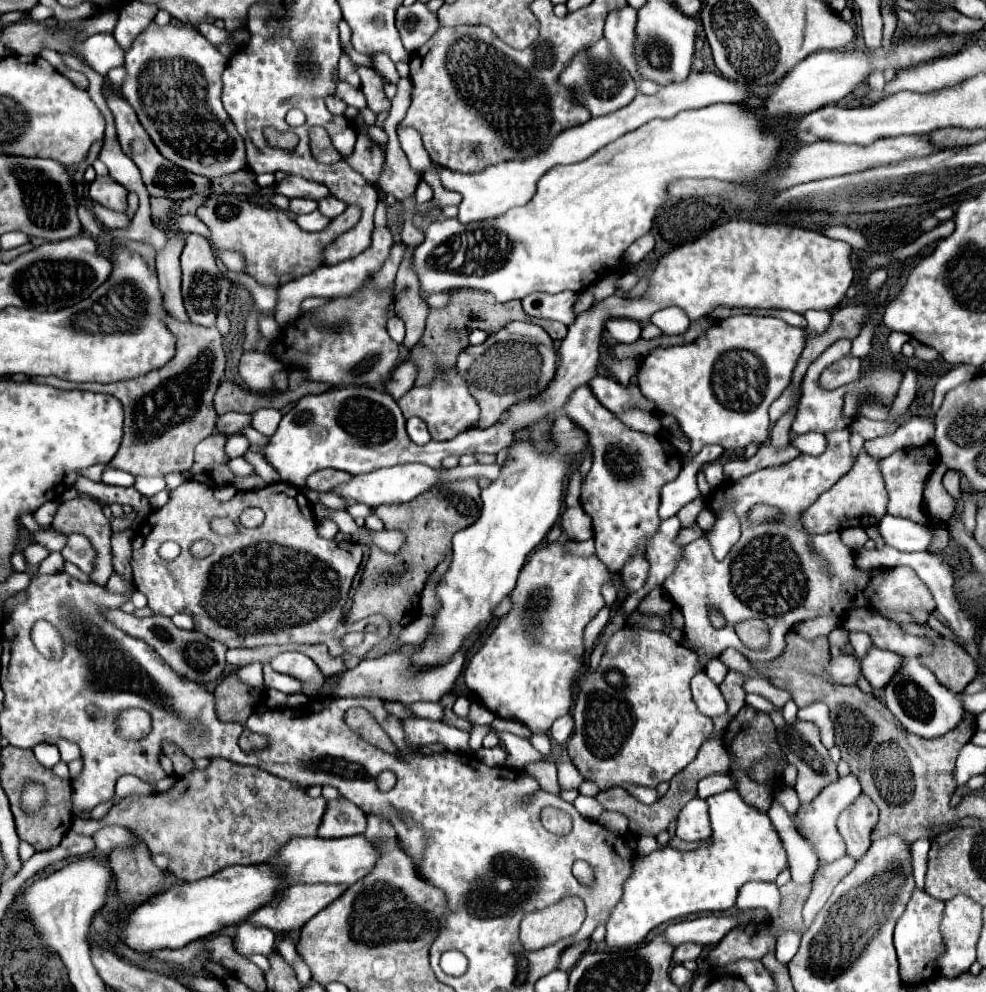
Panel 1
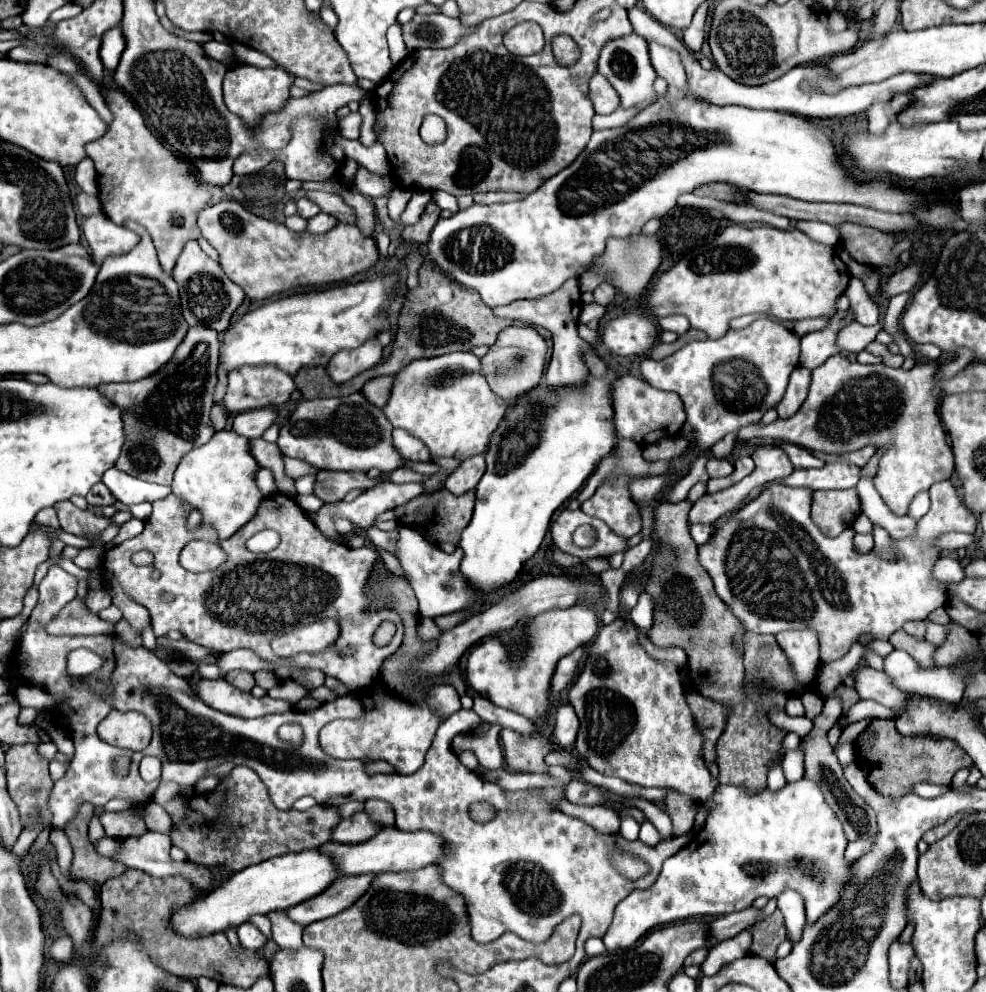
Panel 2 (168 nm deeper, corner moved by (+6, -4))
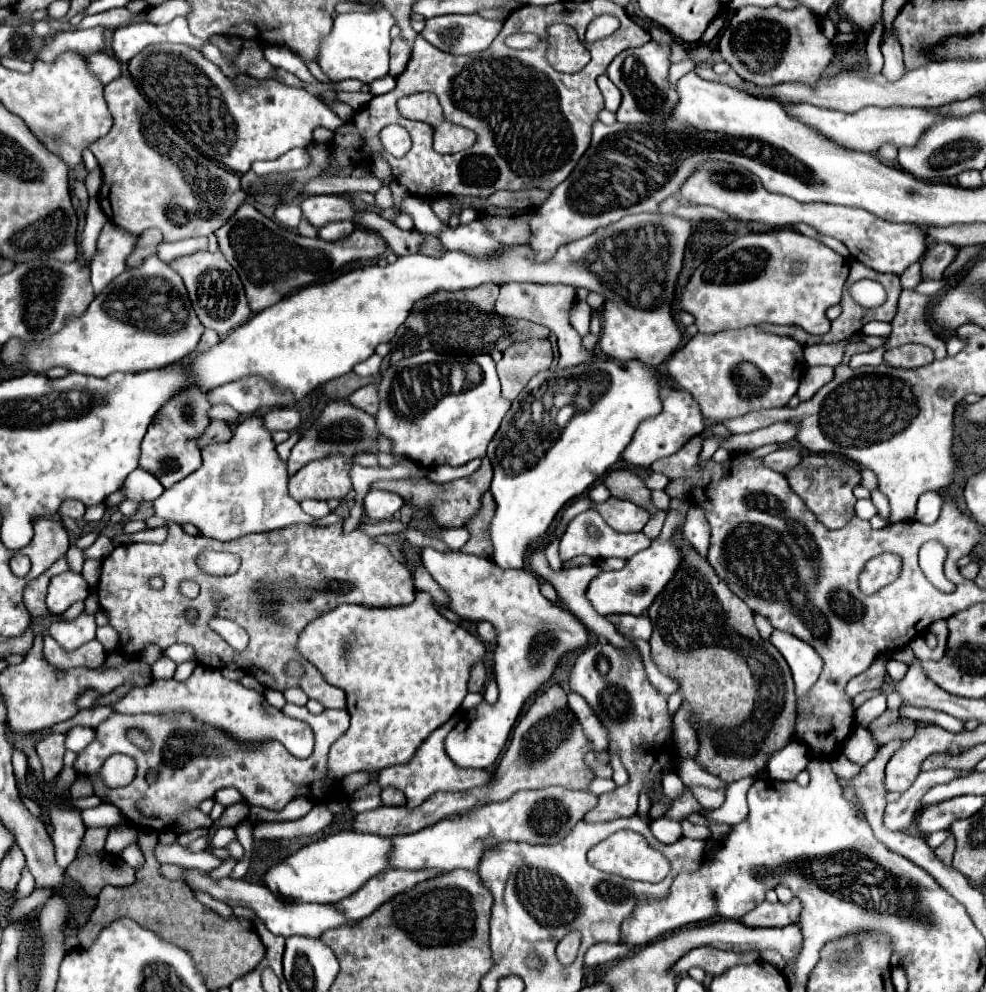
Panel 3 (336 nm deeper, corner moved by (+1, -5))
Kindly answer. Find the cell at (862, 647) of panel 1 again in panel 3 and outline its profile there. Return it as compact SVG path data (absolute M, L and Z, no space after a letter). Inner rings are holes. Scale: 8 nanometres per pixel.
M891 659L889 661L889 667L887 667L887 671L889 671L889 677L893 679L893 681L901 681L903 677L905 677L905 671L907 671L909 667L905 665L905 663L899 663L899 661L895 661L895 659Z

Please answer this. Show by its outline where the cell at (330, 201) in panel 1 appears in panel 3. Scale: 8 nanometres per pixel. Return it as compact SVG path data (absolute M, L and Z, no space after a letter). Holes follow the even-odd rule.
M341 221L341 223L329 223L325 227L319 229L319 237L327 239L327 241L339 241L347 235L351 235L355 231L355 223L353 221Z

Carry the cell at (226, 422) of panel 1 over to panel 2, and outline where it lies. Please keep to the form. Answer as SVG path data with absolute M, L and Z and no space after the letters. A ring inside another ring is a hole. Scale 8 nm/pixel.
M258 408L258 410L246 410L236 414L232 430L248 440L260 438L262 432L276 420L276 412L270 408Z

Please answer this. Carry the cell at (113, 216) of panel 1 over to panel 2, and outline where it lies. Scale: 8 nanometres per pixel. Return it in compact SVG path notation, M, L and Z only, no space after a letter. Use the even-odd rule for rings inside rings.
M80 192L76 202L78 202L78 210L84 214L84 218L90 218L94 214L102 214L102 206L100 206L98 196L88 196L88 194Z

